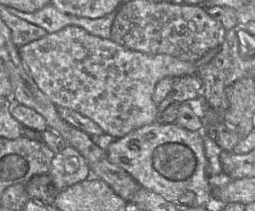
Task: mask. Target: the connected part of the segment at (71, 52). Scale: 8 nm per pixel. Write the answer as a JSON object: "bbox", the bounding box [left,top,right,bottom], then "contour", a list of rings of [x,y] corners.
{"bbox":[18,26,220,139],"contour":[[[77,26],[48,33],[18,48],[20,59],[30,76],[56,107],[88,117],[114,139],[156,121],[158,106],[152,97],[160,80],[166,77],[178,80],[196,75],[219,51],[220,47],[212,49],[200,59],[187,62],[167,54],[150,55],[129,50]]]}

